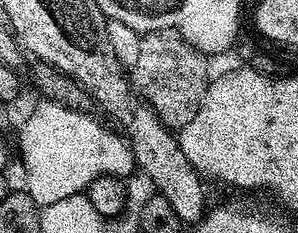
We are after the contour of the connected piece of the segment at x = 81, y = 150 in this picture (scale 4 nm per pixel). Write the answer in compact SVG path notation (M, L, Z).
M43 99L43 102L37 104L24 121L19 135L21 159L25 169L23 185L30 199L41 209L69 196L82 194L99 177L125 179L136 168L130 145L120 134L111 133L93 118L57 102L59 101L55 99Z

